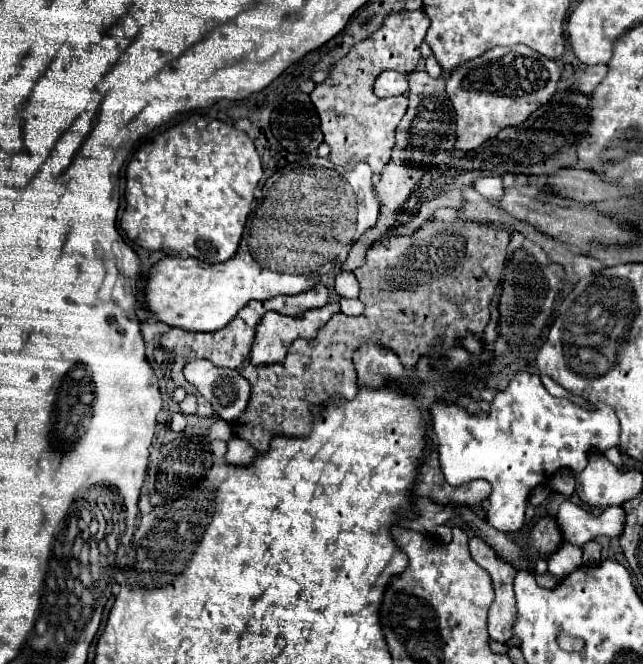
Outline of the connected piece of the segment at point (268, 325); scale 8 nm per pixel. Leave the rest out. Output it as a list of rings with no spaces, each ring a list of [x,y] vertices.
[[[327,303],[323,307],[311,309],[307,313],[299,313],[299,315],[279,315],[279,313],[265,313],[259,321],[259,325],[255,327],[255,345],[251,347],[251,363],[253,365],[273,365],[285,359],[285,353],[291,345],[291,341],[305,337],[305,339],[313,339],[317,335],[317,331],[335,315],[339,313],[339,305],[337,303]]]

